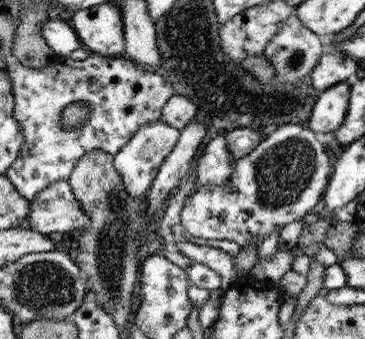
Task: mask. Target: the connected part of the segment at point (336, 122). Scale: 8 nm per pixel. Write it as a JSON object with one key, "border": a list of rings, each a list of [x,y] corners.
{"border":[[[343,83],[325,90],[317,99],[312,109],[307,128],[324,139],[328,139],[332,132],[339,130],[348,116],[349,83]]]}

